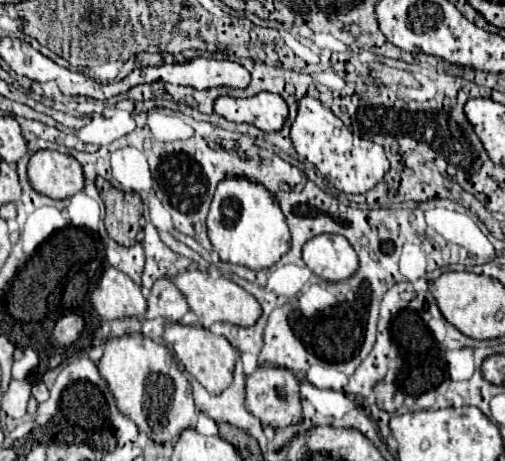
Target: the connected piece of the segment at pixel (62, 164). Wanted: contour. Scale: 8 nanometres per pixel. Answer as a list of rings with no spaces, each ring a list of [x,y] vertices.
[[[38,150],[28,162],[30,186],[54,200],[66,200],[84,188],[82,166],[56,150]]]

